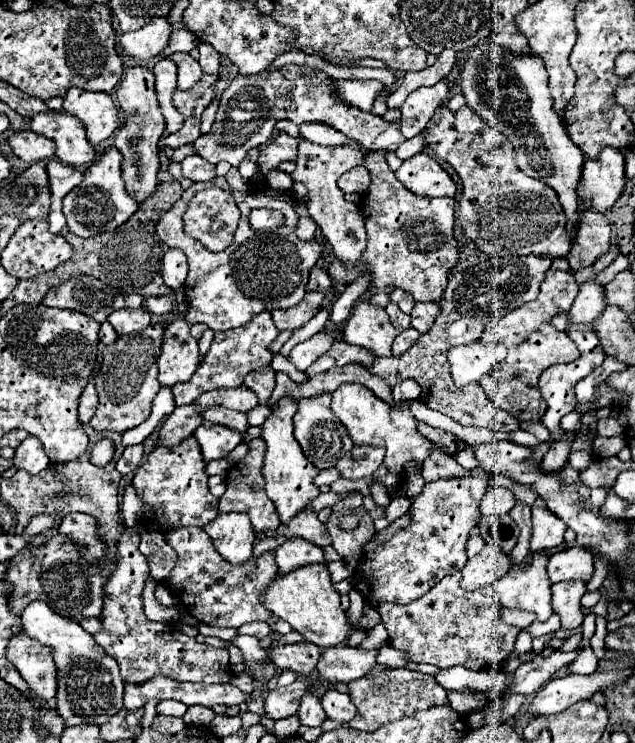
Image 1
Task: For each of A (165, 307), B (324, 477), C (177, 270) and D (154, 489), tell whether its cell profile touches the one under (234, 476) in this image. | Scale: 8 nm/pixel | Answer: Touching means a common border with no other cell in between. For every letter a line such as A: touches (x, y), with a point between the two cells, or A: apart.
A: apart
B: apart
C: apart
D: touches (217, 507)

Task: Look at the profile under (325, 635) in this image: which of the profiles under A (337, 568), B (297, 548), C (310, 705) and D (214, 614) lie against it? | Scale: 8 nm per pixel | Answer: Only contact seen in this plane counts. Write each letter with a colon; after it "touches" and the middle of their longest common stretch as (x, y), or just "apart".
A: touches (329, 573)
B: touches (301, 567)
C: apart
D: touches (265, 592)

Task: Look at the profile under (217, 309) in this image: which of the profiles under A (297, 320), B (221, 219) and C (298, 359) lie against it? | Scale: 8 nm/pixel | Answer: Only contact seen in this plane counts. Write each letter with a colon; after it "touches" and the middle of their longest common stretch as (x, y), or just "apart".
A: touches (290, 307)
B: touches (199, 240)
C: apart

